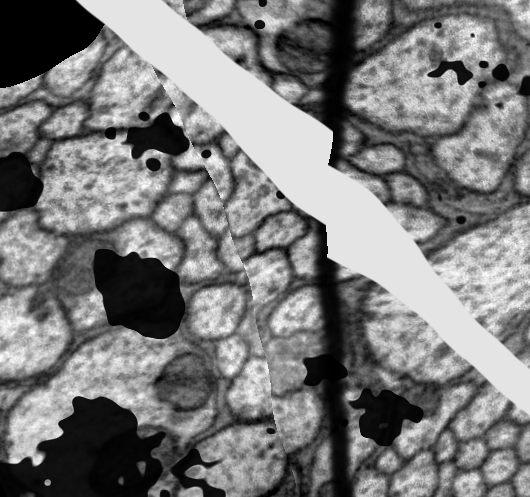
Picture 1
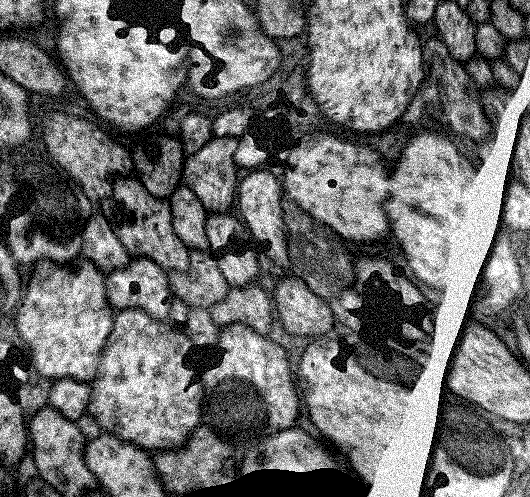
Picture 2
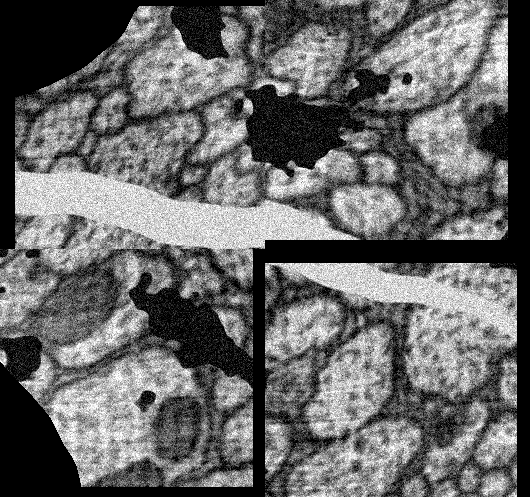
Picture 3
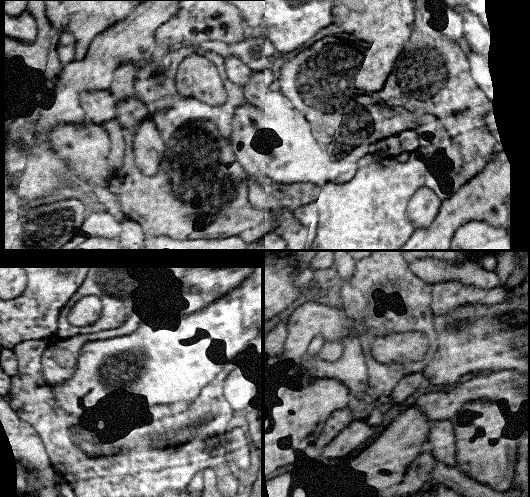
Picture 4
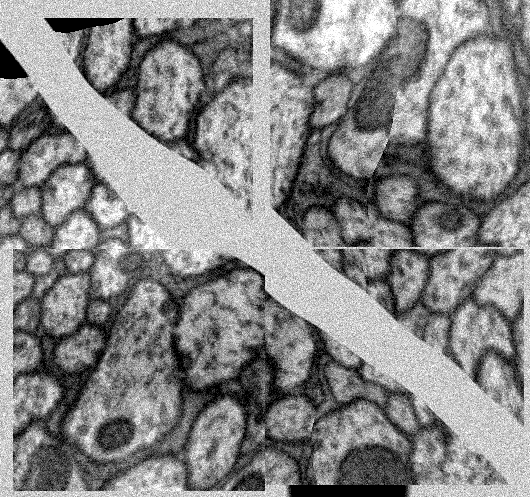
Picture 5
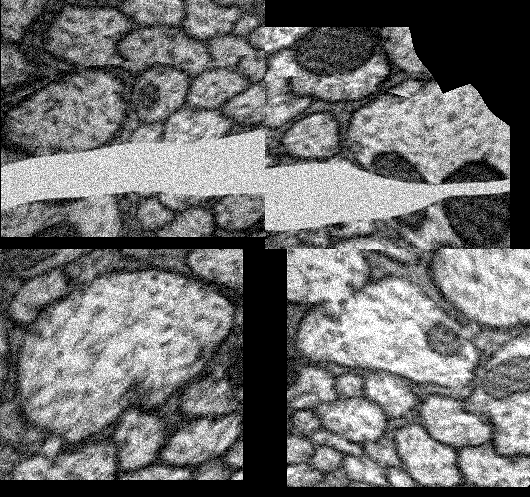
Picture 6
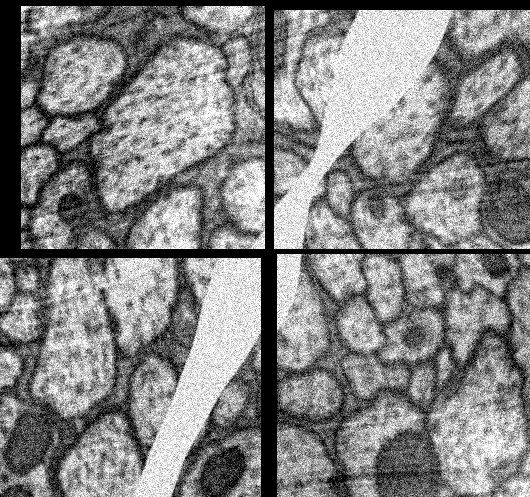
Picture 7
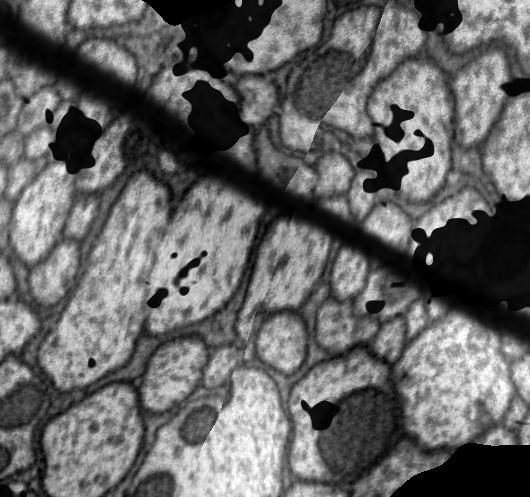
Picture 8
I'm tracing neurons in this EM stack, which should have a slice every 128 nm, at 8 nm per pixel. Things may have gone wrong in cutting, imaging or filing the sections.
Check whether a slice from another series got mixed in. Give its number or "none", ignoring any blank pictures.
4

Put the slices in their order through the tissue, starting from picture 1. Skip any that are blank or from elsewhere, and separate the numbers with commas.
1, 2, 3, 6, 5, 7, 8

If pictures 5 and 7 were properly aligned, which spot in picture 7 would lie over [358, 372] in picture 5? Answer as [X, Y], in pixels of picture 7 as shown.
[380, 350]

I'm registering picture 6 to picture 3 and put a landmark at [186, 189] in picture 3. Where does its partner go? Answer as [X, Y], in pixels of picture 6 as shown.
[251, 29]

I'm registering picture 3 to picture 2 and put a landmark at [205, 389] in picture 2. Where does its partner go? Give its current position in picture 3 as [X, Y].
[106, 259]

